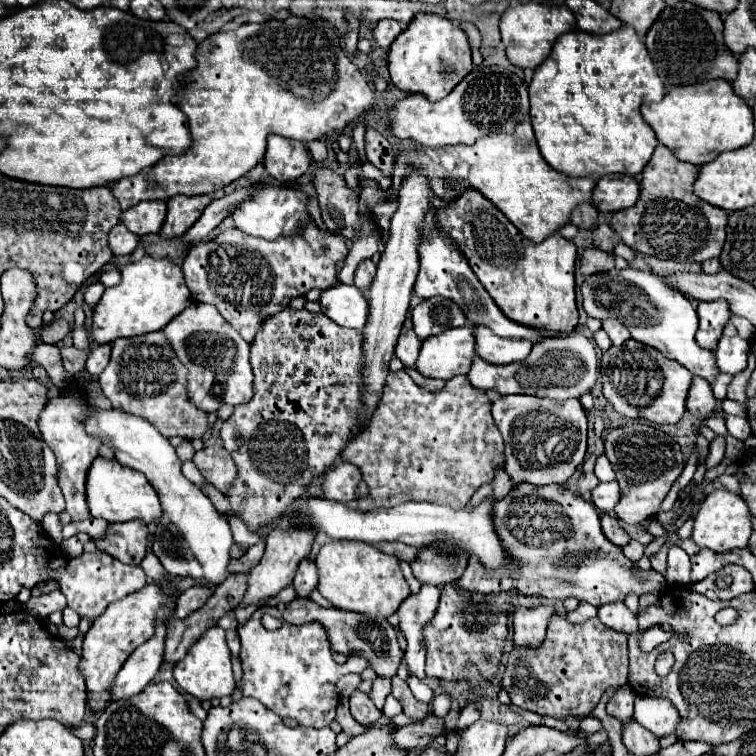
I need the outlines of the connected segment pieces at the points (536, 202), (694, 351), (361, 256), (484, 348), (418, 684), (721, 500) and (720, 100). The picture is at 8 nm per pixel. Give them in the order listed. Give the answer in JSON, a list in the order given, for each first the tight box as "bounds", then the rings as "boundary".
[{"bounds":[393,120,595,242],"boundary":[[[529,120],[519,122],[513,134],[487,134],[473,146],[461,144],[447,148],[425,148],[417,144],[397,156],[393,174],[395,182],[411,170],[427,176],[435,196],[445,202],[459,198],[469,188],[481,192],[517,226],[525,238],[533,242],[545,240],[567,224],[575,206],[581,202],[591,202],[595,188],[595,180],[559,174],[545,162]]]},{"bounds":[581,270,719,384],"boundary":[[[611,270],[603,272],[599,276],[589,276],[585,284],[581,286],[583,294],[583,308],[589,316],[605,320],[605,318],[617,318],[627,326],[631,332],[631,338],[637,342],[643,342],[659,352],[663,352],[667,358],[677,360],[687,370],[691,370],[695,376],[705,378],[709,384],[715,382],[719,376],[719,368],[715,364],[715,354],[711,350],[703,350],[695,342],[697,332],[697,312],[693,304],[671,290],[665,280],[649,270]]]},{"bounds":[339,214,377,284],"boundary":[[[359,214],[359,232],[355,236],[355,240],[351,242],[351,248],[349,248],[349,254],[347,254],[347,260],[345,260],[345,266],[341,268],[339,272],[339,280],[343,284],[353,284],[353,274],[357,270],[357,266],[367,260],[367,258],[373,258],[377,254],[377,238],[373,234],[375,230],[375,222],[371,220],[369,214]]]},{"bounds":[473,326,533,364],"boundary":[[[475,326],[473,336],[475,336],[475,352],[491,364],[521,362],[533,348],[533,344],[527,340],[501,338],[493,334],[487,326]]]},{"bounds":[407,672,433,704],"boundary":[[[409,672],[407,684],[409,684],[409,688],[411,688],[411,692],[413,692],[413,696],[415,696],[417,700],[427,702],[427,704],[433,700],[433,690],[431,690],[425,682],[421,682],[415,674],[411,674],[411,672]]]},{"bounds":[691,488,753,552],"boundary":[[[719,488],[719,490],[709,492],[703,498],[703,502],[695,514],[695,520],[693,520],[691,538],[701,548],[709,548],[713,552],[727,552],[727,550],[735,550],[735,548],[745,548],[751,532],[753,532],[753,528],[751,528],[751,520],[749,520],[749,508],[743,502],[743,498],[739,498],[737,494],[733,494],[725,488]]]},{"bounds":[641,80,753,166],"boundary":[[[727,80],[675,86],[661,102],[645,102],[641,114],[663,146],[667,146],[679,160],[695,166],[703,166],[715,160],[721,152],[743,148],[753,140],[753,112],[745,100],[735,96]]]}]

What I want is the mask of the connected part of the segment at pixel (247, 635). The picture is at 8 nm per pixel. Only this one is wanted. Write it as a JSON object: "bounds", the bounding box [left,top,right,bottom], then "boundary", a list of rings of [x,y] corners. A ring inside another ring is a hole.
{"bounds":[237,606,345,728],"boundary":[[[275,606],[259,608],[251,618],[237,628],[241,638],[241,692],[261,700],[269,710],[283,718],[293,718],[301,726],[327,728],[335,720],[335,708],[339,704],[337,682],[345,672],[345,664],[337,664],[331,656],[327,634],[321,624],[303,624],[293,626],[285,624],[279,630],[265,630],[261,624],[263,614],[281,618],[281,612]]]}

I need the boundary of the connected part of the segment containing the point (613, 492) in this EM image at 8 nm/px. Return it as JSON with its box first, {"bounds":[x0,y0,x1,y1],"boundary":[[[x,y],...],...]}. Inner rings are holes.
{"bounds":[591,480,621,512],"boundary":[[[613,480],[613,482],[601,482],[595,490],[591,490],[591,502],[601,512],[613,510],[615,504],[619,502],[619,496],[621,496],[621,492],[619,492],[617,480]]]}

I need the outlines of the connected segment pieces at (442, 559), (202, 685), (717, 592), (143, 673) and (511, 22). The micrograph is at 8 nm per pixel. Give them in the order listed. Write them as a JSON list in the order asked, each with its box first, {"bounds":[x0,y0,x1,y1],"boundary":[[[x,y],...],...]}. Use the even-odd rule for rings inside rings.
[{"bounds":[411,546,467,586],"boundary":[[[425,546],[425,548],[419,548],[419,554],[411,562],[411,568],[413,568],[413,576],[419,582],[445,586],[461,578],[463,570],[467,568],[467,560],[465,558],[453,560],[449,556],[439,554],[435,548]]]},{"bounds":[173,626,235,700],"boundary":[[[219,626],[209,628],[187,652],[179,664],[173,666],[173,676],[177,684],[197,700],[213,700],[213,698],[225,698],[231,696],[235,690],[235,680],[233,680],[233,670],[231,670],[231,652],[225,642],[225,630]]]},{"bounds":[691,564,755,600],"boundary":[[[727,564],[721,570],[709,574],[699,584],[693,584],[691,590],[699,592],[711,600],[731,600],[739,594],[751,592],[755,588],[751,574],[737,564]]]},{"bounds":[111,618,167,700],"boundary":[[[157,618],[153,638],[149,638],[143,646],[139,646],[119,670],[117,680],[113,682],[111,688],[113,700],[131,698],[139,694],[153,680],[153,676],[163,664],[165,636],[167,636],[167,620]]]},{"bounds":[501,2,575,68],"boundary":[[[525,2],[507,8],[501,20],[501,42],[505,44],[507,58],[517,68],[537,68],[551,52],[555,40],[575,30],[575,16],[567,6],[545,6],[537,2]]]}]

